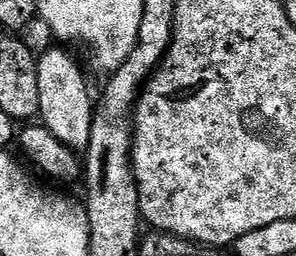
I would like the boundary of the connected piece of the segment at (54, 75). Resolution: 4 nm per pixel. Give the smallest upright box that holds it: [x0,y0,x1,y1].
[36,50,94,152]

